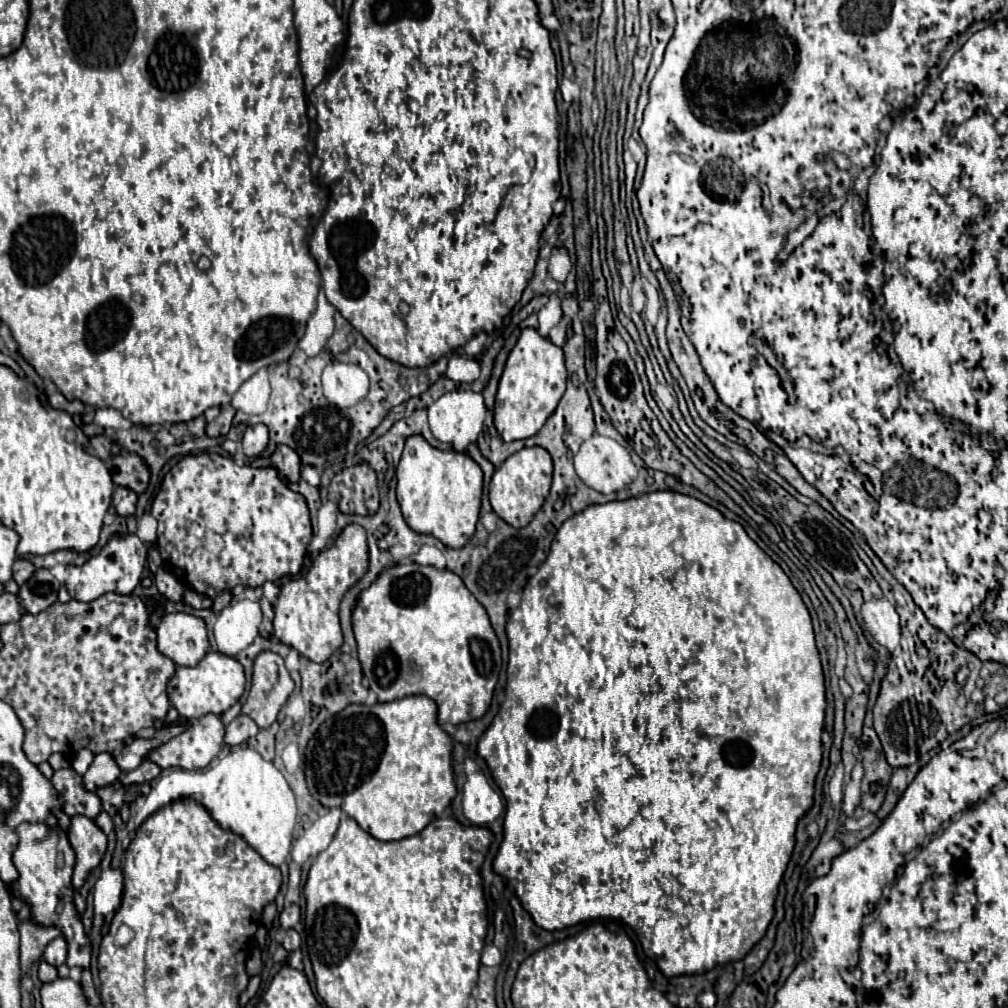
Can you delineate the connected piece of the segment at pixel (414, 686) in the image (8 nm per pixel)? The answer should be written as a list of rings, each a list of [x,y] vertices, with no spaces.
[[[415,562],[391,566],[391,570],[379,574],[379,578],[357,596],[351,622],[363,676],[369,680],[369,688],[377,694],[379,702],[391,702],[411,694],[429,696],[437,704],[437,722],[441,726],[477,720],[487,712],[501,670],[501,648],[487,612],[457,574]]]

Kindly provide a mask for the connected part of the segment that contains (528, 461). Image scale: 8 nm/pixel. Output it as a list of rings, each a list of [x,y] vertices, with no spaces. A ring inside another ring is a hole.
[[[541,446],[523,448],[515,454],[511,454],[495,470],[495,474],[491,478],[491,484],[489,484],[489,500],[491,500],[493,512],[515,528],[527,526],[531,522],[531,518],[535,516],[535,512],[541,508],[547,494],[549,494],[551,474],[553,474],[551,456]]]

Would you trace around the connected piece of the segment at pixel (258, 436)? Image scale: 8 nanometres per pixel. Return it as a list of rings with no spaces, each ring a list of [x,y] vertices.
[[[263,424],[249,426],[247,432],[245,432],[245,436],[243,436],[243,442],[241,442],[245,456],[247,458],[259,456],[265,450],[265,446],[267,446],[267,438],[269,438],[267,426],[263,426]]]

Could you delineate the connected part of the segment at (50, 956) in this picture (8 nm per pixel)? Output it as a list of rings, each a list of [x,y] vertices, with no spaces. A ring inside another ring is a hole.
[[[59,936],[45,948],[43,960],[47,960],[51,966],[59,968],[61,964],[65,964],[65,958],[67,958],[67,944],[65,944],[65,938]]]

